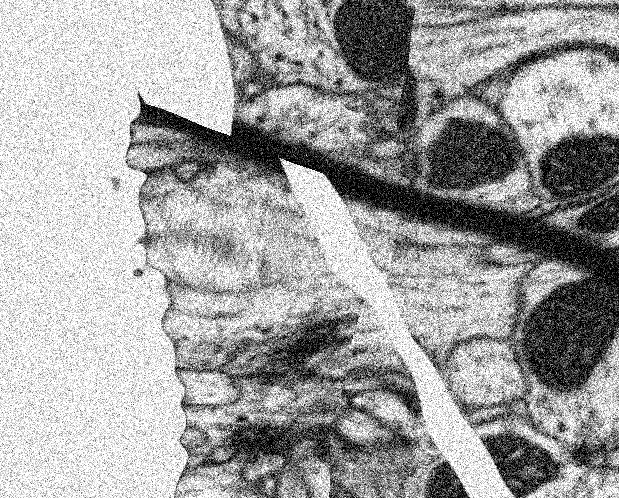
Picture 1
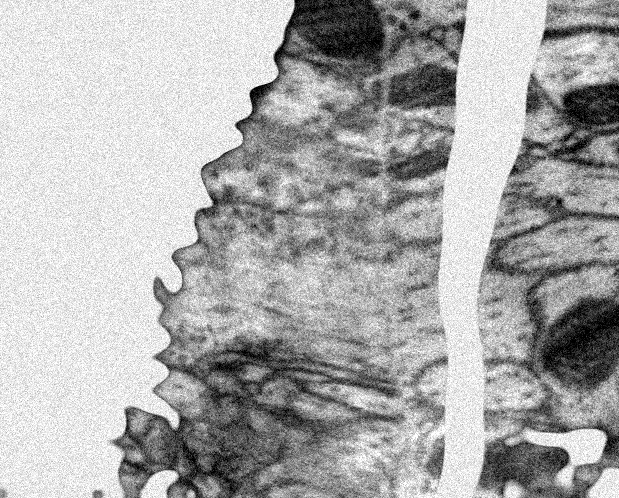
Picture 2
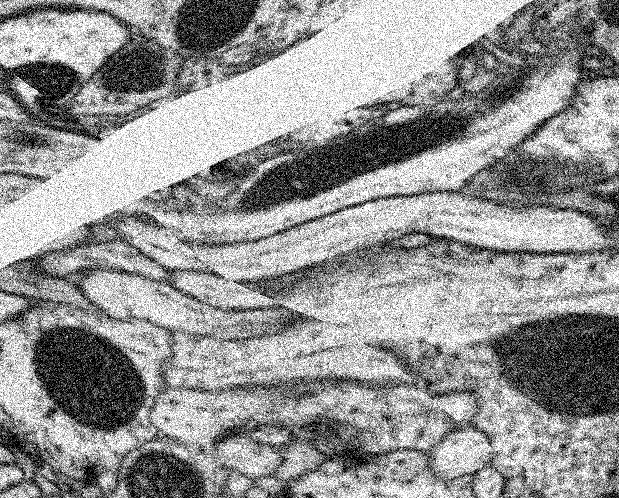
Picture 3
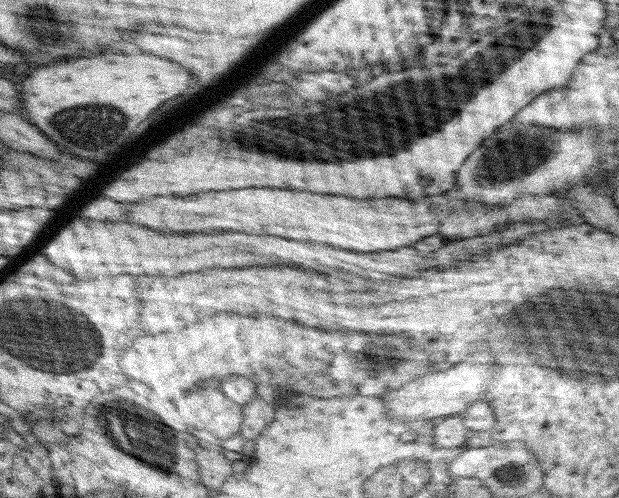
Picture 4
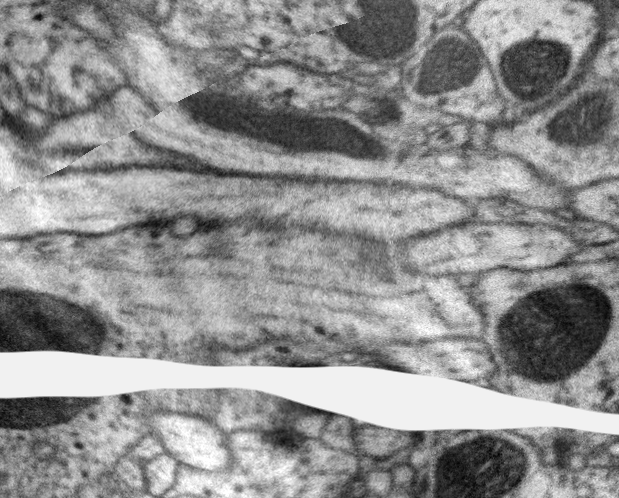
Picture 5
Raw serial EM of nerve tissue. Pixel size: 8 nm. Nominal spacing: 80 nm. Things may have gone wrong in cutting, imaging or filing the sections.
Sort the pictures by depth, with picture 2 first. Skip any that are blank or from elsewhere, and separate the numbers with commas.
2, 1, 5, 3, 4

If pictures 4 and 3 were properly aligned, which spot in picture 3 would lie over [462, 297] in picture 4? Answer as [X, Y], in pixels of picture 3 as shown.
[459, 309]

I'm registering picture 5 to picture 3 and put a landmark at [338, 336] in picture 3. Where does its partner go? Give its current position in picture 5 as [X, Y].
[279, 289]

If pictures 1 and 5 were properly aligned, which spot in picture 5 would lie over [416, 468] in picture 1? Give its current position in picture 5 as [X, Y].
[427, 463]

